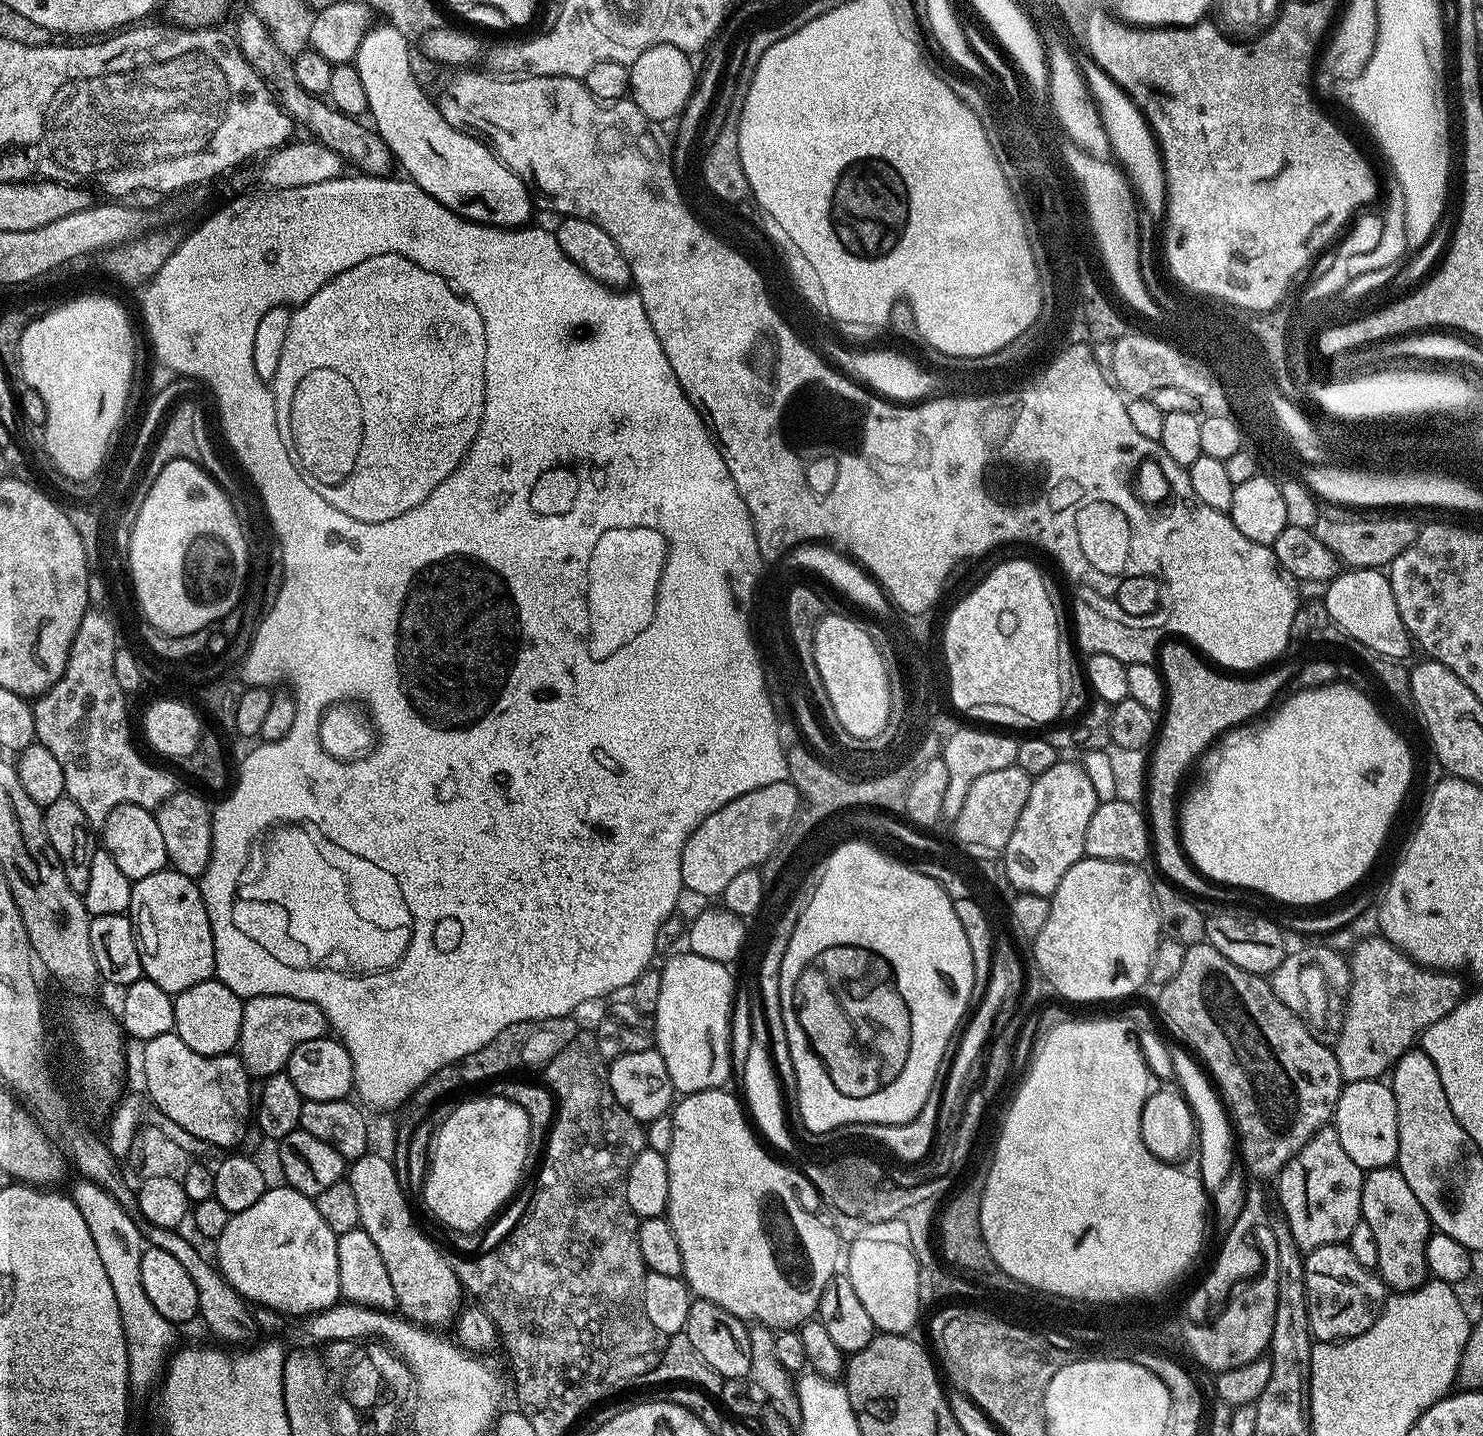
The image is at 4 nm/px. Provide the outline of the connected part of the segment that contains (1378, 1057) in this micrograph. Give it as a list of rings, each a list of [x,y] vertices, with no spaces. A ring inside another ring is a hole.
[[[1375,935],[1369,940],[1361,939],[1350,953],[1352,989],[1347,989],[1344,1025],[1334,1043],[1341,1077],[1348,1082],[1381,1079],[1423,1032],[1438,1018],[1446,1018],[1466,995],[1455,971],[1421,966],[1383,935]]]

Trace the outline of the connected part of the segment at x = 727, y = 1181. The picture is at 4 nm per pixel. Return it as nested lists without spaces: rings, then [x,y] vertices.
[[[728,1090],[689,1092],[681,1100],[670,1112],[674,1142],[666,1153],[670,1174],[666,1218],[678,1238],[678,1250],[682,1250],[684,1283],[693,1297],[714,1302],[742,1321],[765,1324],[773,1330],[788,1330],[813,1319],[822,1290],[837,1275],[836,1263],[842,1260],[842,1244],[840,1248],[831,1222],[820,1213],[822,1201],[815,1186],[801,1169],[799,1172],[775,1160],[754,1131],[745,1105]]]

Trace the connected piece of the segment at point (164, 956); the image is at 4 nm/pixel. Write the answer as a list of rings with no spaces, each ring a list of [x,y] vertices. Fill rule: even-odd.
[[[171,866],[146,874],[146,878],[132,885],[128,912],[136,925],[142,973],[147,980],[175,994],[215,977],[214,934],[210,930],[210,918],[206,914],[199,883],[193,877]]]

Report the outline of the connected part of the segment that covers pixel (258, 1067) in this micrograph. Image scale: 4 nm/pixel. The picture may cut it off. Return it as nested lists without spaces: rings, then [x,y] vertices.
[[[249,996],[242,1010],[238,1055],[253,1077],[275,1076],[287,1069],[290,1054],[294,1054],[302,1042],[322,1038],[328,1031],[328,1019],[314,1002],[289,996]]]

